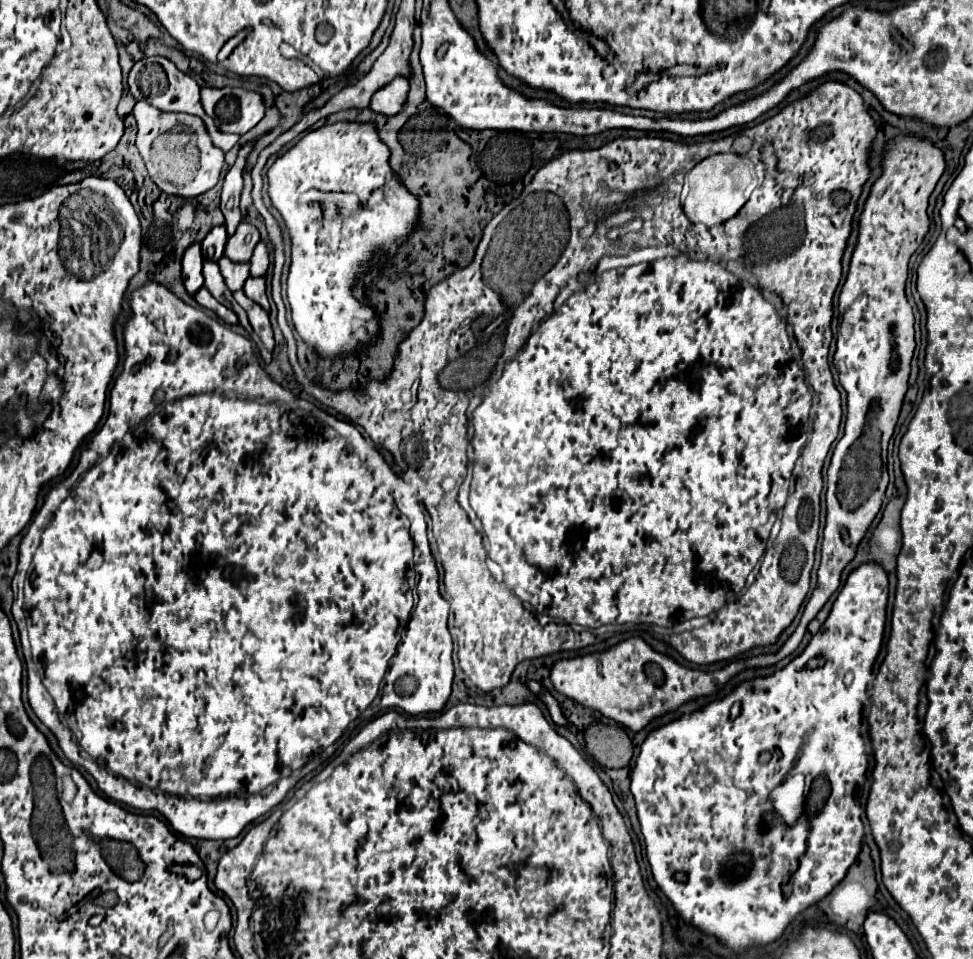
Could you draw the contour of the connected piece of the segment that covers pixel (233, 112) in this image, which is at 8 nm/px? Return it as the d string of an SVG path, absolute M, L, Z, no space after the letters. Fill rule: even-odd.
M202 88L202 106L222 132L246 134L264 118L264 102L258 92L244 88Z

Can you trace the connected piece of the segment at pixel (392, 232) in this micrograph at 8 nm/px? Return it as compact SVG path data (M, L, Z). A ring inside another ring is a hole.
M336 122L332 126L318 128L314 132L306 132L300 142L290 148L286 154L282 154L274 166L268 172L270 180L270 198L272 204L282 214L288 232L292 236L292 266L288 276L288 300L292 308L292 320L296 326L296 332L304 338L308 346L312 346L322 356L334 358L334 356L354 356L360 350L360 342L374 340L378 336L378 316L372 312L370 304L360 304L352 296L354 284L364 276L364 272L370 268L372 250L392 250L394 244L410 234L418 220L418 198L406 192L404 186L400 186L394 170L388 164L390 150L384 142L380 142L378 132L372 124L356 124L356 122ZM306 190L326 190L326 192L352 192L360 200L360 208L352 216L338 216L334 220L324 220L322 208L314 204L300 204L300 194ZM374 190L382 190L384 198L380 198L376 204L370 204L370 194ZM362 318L362 326L354 330L354 320Z

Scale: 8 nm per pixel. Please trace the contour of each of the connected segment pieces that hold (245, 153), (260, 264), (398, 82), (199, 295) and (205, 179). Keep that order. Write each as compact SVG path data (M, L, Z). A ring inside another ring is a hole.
M248 142L240 148L236 164L232 166L232 170L226 174L224 178L224 188L222 188L222 214L226 218L226 228L228 228L228 236L232 236L242 220L242 212L240 212L240 194L244 188L244 180L242 180L242 172L246 168L246 160L252 152L254 144Z
M258 242L254 256L250 260L250 274L252 276L264 276L268 272L268 264L270 264L268 246L266 246L266 242Z
M406 78L392 80L372 96L370 110L384 116L396 116L408 98L408 90L410 90L410 82Z
M200 288L200 290L194 294L194 300L196 300L200 306L208 308L208 310L216 310L216 306L218 306L216 298L208 292L208 288Z
M138 102L134 116L138 122L136 146L146 162L150 178L162 192L194 198L218 184L224 168L224 152L212 144L210 134L200 118L190 114L162 112L148 102Z

